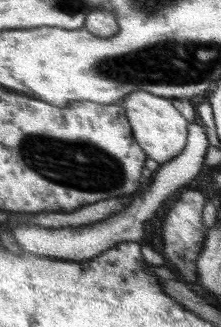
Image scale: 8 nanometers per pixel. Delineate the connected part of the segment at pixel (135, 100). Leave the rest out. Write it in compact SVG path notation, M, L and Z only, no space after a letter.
M138 90L129 93L122 102L129 121L132 122L134 133L138 133L138 141L142 141L141 148L146 149L146 153L150 153L150 159L164 164L184 151L187 144L186 119L180 115L178 109L174 109L174 105L168 99Z

